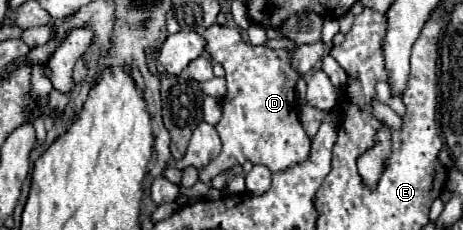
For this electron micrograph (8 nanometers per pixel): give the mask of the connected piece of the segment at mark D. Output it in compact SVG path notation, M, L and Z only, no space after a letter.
M213 25L203 37L207 39L207 53L225 69L227 95L221 101L223 117L215 125L223 149L217 159L207 165L209 177L217 177L221 171L251 161L255 165L269 167L271 173L297 165L309 155L311 139L305 135L299 123L299 107L295 97L295 85L299 73L291 67L291 51L269 49L243 43L243 37L235 25Z

